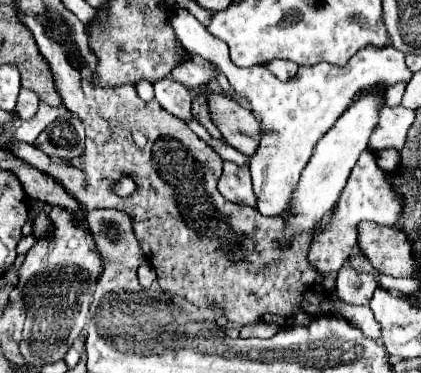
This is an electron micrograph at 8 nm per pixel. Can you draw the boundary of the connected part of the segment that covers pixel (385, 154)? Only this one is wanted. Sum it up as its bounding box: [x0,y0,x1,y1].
[376,147,400,173]

